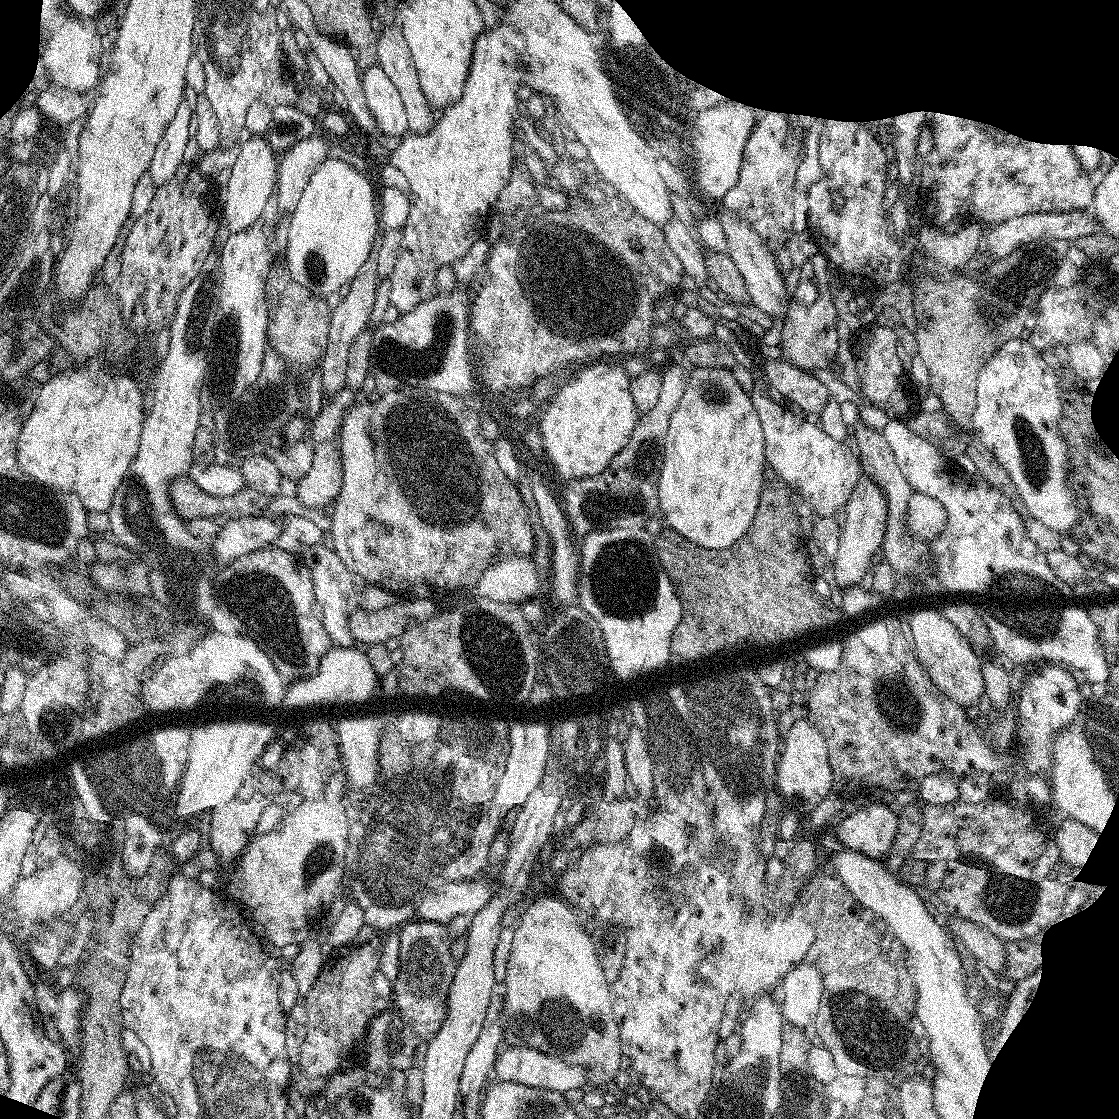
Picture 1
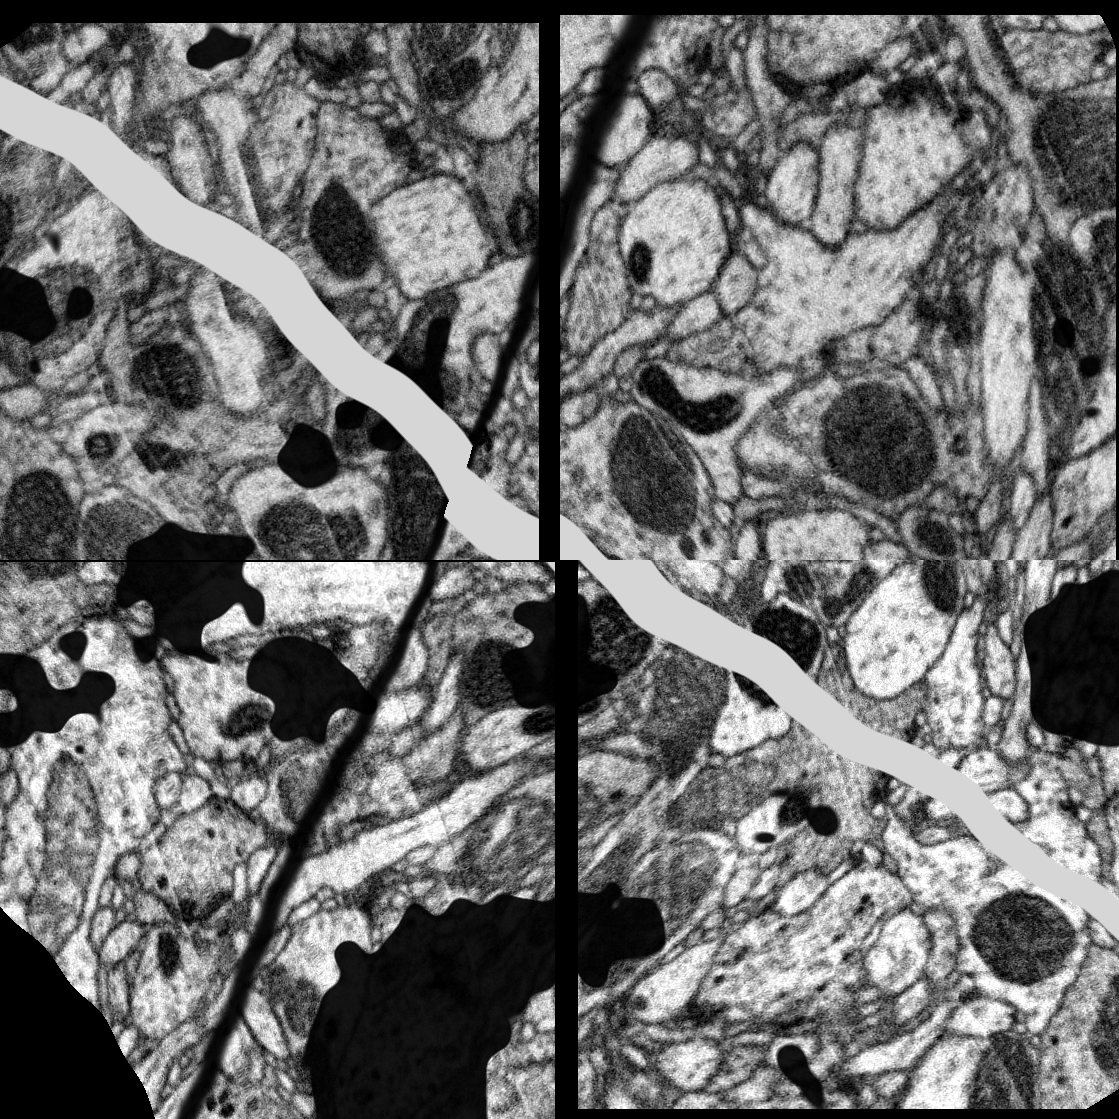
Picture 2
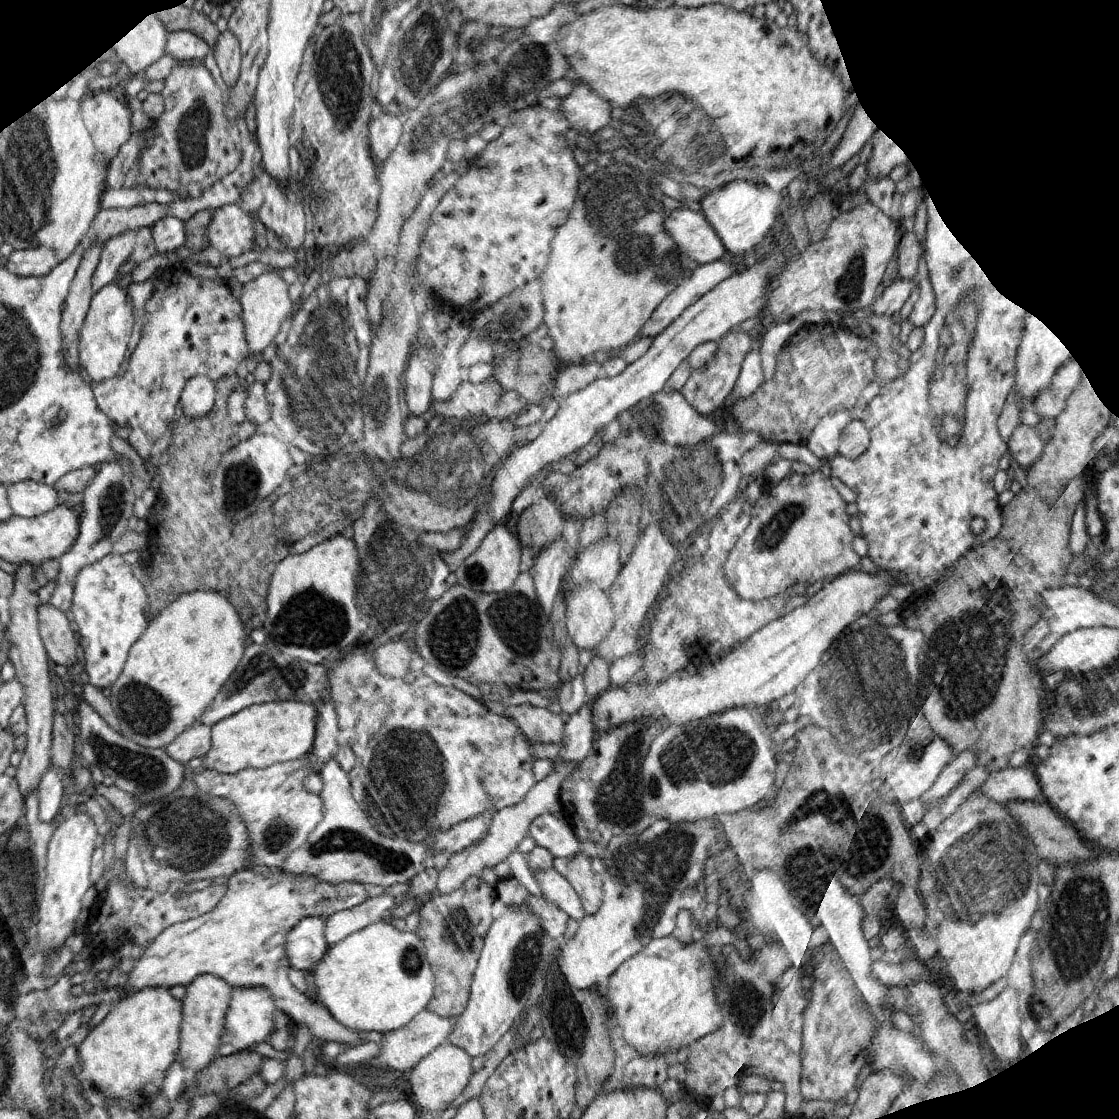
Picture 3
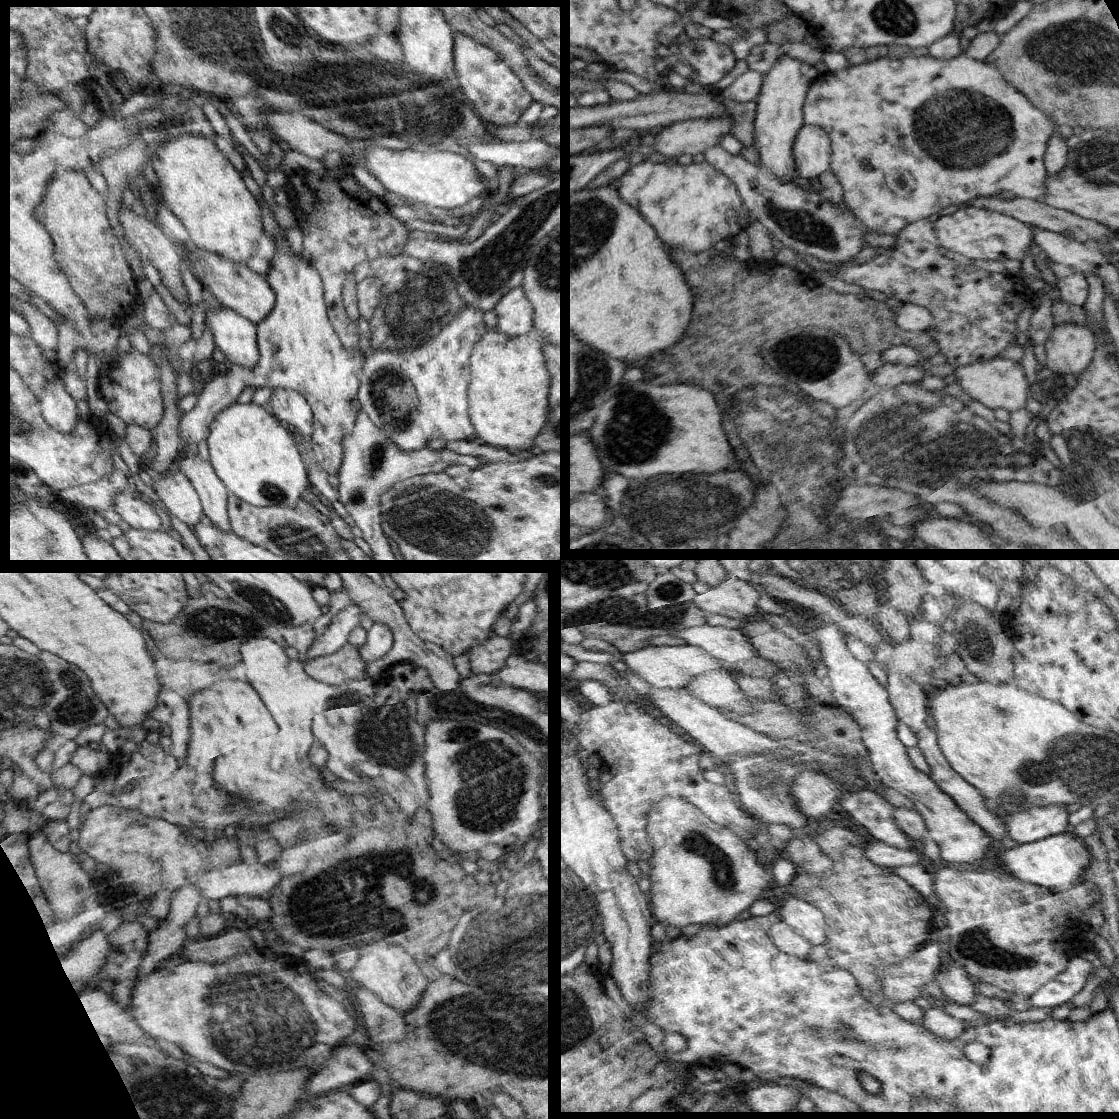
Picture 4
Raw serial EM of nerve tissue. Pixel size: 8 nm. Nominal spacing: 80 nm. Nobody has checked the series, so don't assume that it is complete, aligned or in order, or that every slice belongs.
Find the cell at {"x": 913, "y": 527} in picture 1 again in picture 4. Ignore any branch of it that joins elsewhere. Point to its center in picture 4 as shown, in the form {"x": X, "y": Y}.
{"x": 812, "y": 147}

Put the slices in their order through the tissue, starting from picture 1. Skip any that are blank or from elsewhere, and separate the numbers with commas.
1, 2, 3, 4

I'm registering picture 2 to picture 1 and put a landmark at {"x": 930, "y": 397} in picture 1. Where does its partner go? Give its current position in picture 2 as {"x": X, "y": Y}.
{"x": 1088, "y": 757}

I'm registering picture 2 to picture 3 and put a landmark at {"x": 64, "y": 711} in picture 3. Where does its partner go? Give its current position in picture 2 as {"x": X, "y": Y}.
{"x": 1013, "y": 590}

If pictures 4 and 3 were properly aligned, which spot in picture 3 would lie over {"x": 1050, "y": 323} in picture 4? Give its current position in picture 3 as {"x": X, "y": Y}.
{"x": 200, "y": 253}

